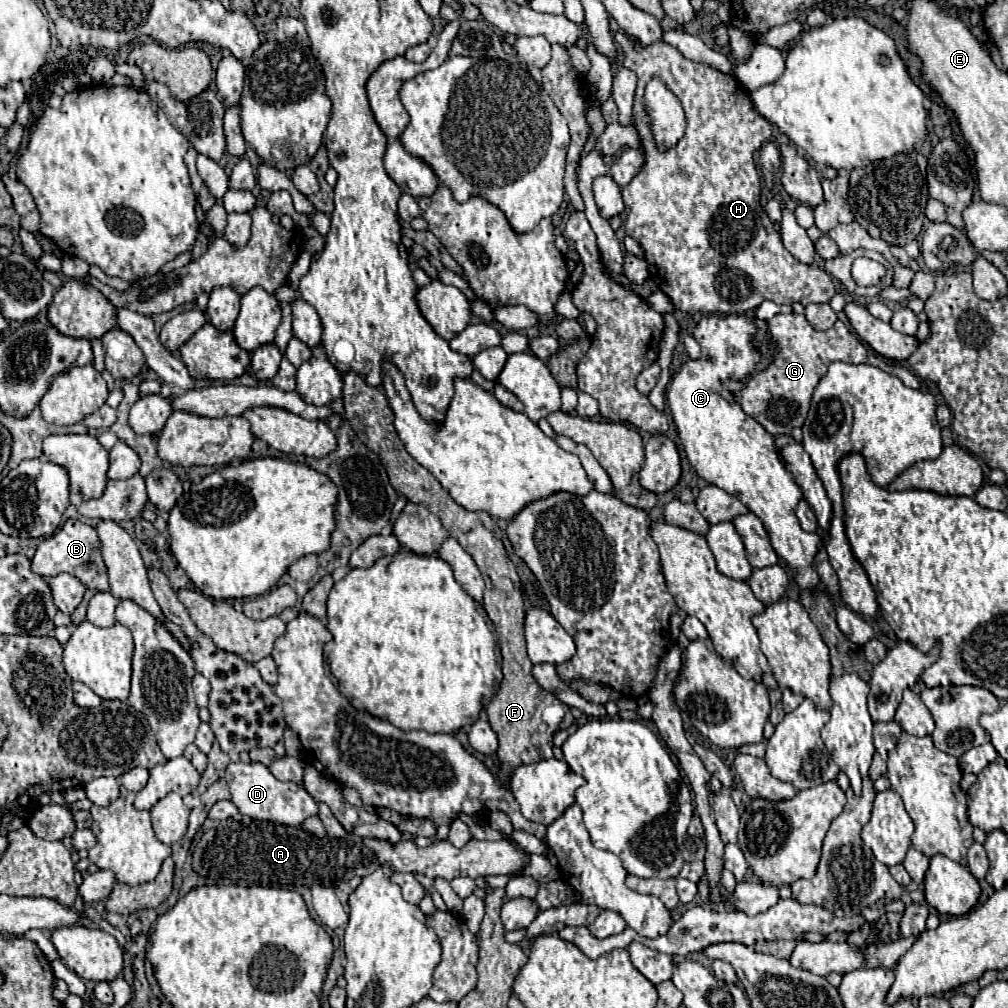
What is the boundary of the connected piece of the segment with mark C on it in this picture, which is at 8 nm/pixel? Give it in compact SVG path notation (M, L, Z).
M751 314L703 316L693 330L693 338L701 346L701 360L685 362L667 386L665 396L685 454L697 474L709 484L737 496L763 522L773 550L793 570L799 588L813 590L819 583L813 562L823 542L819 534L805 532L799 526L795 506L801 500L801 488L787 472L773 436L757 420L743 414L731 392L721 386L723 380L745 380L755 372L761 360L751 340L755 332L757 326Z

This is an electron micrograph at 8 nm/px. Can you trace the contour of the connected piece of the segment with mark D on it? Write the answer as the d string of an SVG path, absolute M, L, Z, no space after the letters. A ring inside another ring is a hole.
M231 762L225 770L225 780L231 790L231 802L239 808L241 814L247 814L255 820L299 828L305 818L317 816L317 802L303 786L295 782L279 782L261 762Z

